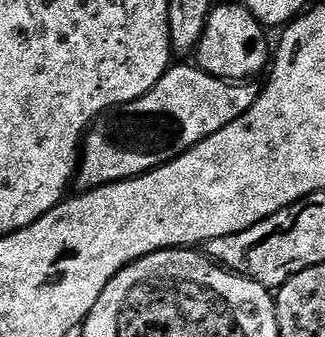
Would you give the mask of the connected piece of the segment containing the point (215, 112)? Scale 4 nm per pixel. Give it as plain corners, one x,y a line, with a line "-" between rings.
171,65
166,75
144,96
107,112
86,131
76,171
83,191
139,178
157,166
188,152
202,139
220,132
256,104
260,90
253,81
229,83
205,74
197,65

